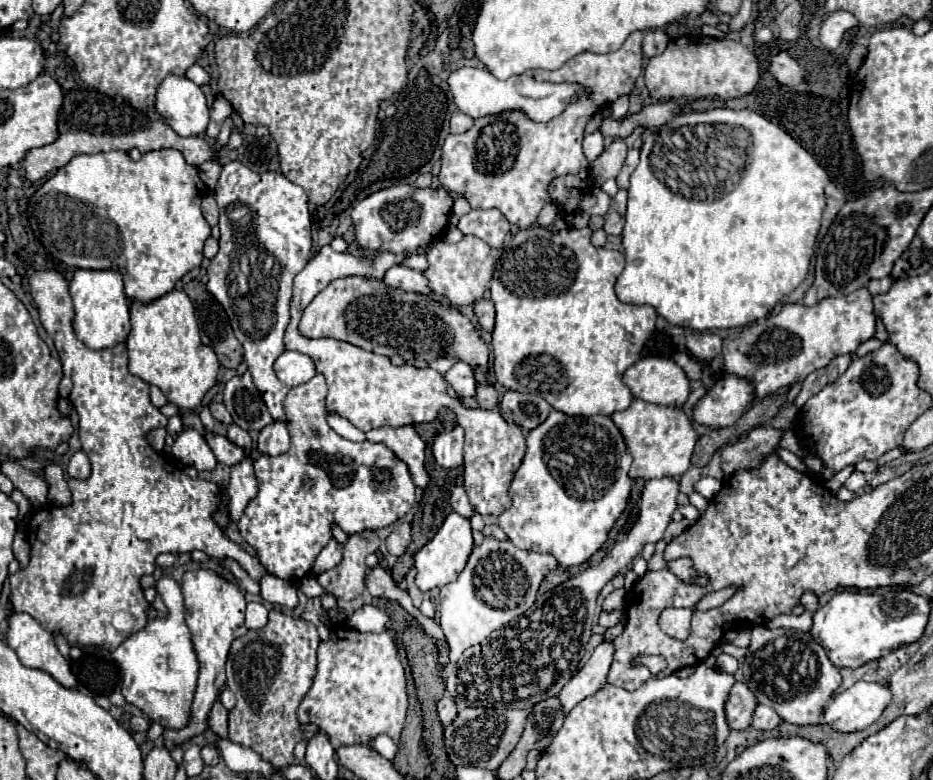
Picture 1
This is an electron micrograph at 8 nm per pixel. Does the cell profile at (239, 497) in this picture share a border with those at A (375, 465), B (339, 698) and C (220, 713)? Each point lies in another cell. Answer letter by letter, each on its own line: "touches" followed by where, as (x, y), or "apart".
A: touches (257, 492)
B: apart
C: apart

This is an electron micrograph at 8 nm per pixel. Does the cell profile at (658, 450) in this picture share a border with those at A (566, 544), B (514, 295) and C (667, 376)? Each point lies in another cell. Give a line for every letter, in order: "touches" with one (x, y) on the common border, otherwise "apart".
A: touches (626, 446)
B: touches (623, 409)
C: touches (656, 403)

